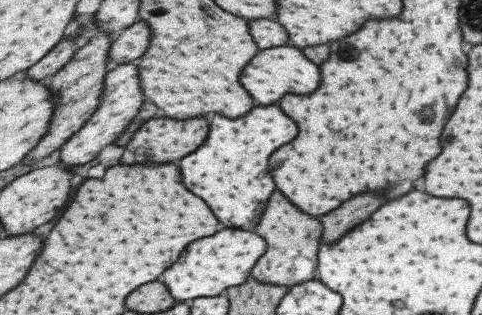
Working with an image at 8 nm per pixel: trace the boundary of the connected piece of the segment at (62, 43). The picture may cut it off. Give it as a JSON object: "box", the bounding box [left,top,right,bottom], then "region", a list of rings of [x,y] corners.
{"box":[25,37,77,81],"region":[[[77,37],[59,40],[55,44],[55,47],[53,47],[43,58],[27,68],[25,77],[29,77],[29,79],[34,79],[35,81],[38,81],[38,79],[44,81],[56,71],[59,71],[59,69],[75,55],[73,43],[76,39]]]}

